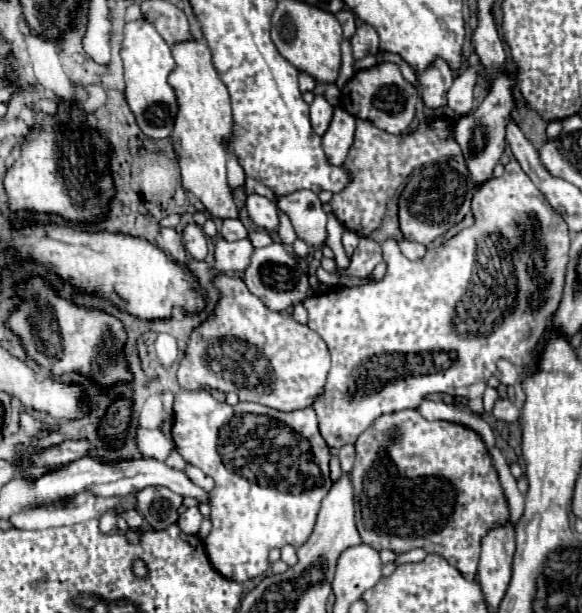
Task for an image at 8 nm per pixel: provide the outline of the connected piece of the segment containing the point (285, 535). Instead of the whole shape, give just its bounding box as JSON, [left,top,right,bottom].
[171,391,333,583]

